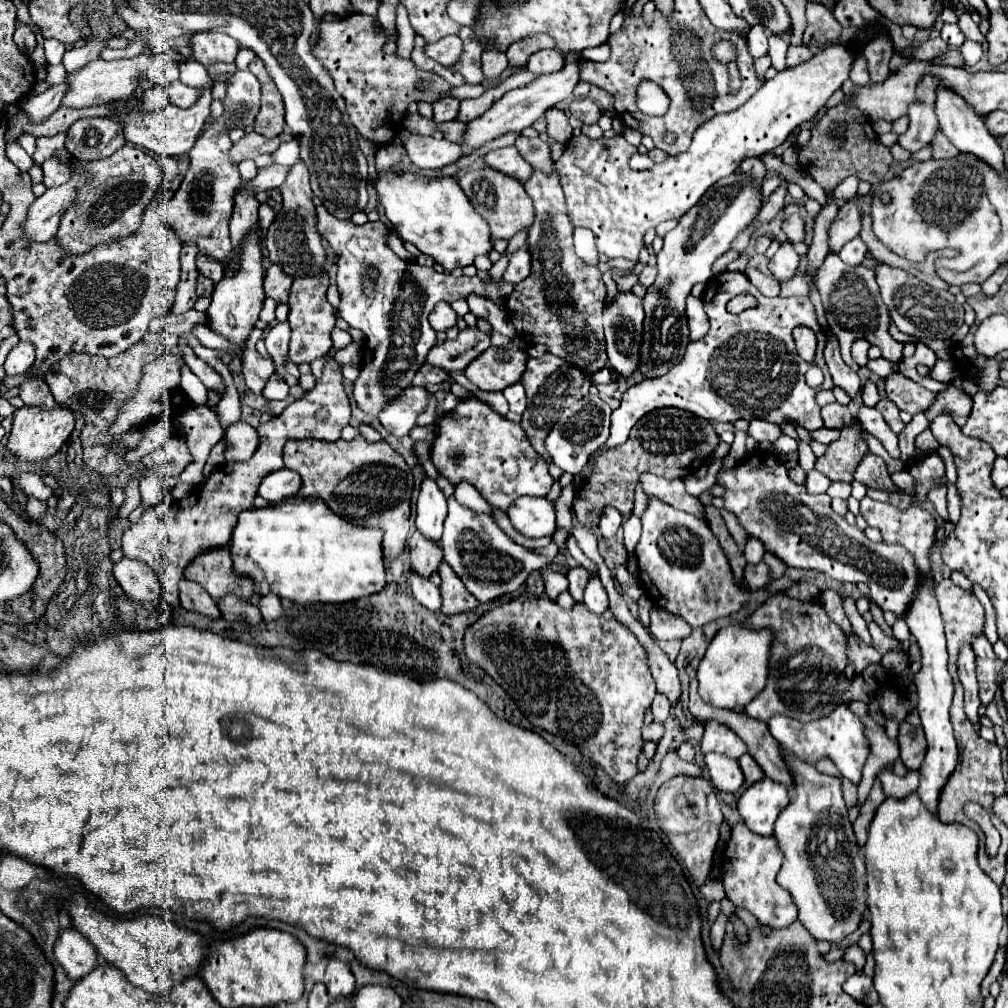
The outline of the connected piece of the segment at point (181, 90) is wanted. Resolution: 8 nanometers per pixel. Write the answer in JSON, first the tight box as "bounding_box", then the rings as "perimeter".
{"bounding_box":[168,80,200,108],"perimeter":[[[178,80],[168,86],[168,96],[170,96],[170,104],[174,104],[178,108],[190,108],[198,100],[200,90],[190,88]]]}

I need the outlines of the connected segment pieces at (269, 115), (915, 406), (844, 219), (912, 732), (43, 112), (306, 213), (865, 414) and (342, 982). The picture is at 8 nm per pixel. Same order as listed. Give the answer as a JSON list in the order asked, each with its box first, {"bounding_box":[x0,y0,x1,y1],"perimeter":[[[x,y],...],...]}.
[{"bounding_box":[250,58,284,136],"perimeter":[[[256,58],[250,64],[250,70],[256,74],[256,78],[260,80],[262,86],[262,106],[258,112],[258,118],[254,120],[254,130],[262,136],[278,136],[280,132],[284,132],[284,104],[282,98],[274,86],[274,82],[270,80],[270,76],[266,74],[266,68],[262,64],[260,58]]]},{"bounding_box":[884,372,934,414],"perimeter":[[[892,372],[888,378],[884,378],[886,384],[886,396],[904,412],[916,414],[926,410],[934,402],[934,392],[926,390],[918,382],[906,378],[900,372]]]},{"bounding_box":[830,200,862,252],"perimeter":[[[854,200],[846,202],[840,208],[836,222],[830,226],[830,250],[832,252],[838,252],[848,240],[860,234],[860,220],[862,220],[860,206]]]},{"bounding_box":[898,722,926,770],"perimeter":[[[902,722],[898,742],[900,742],[902,762],[910,770],[920,768],[922,760],[924,760],[924,754],[926,754],[926,736],[924,736],[922,726],[912,726],[908,722]]]},{"bounding_box":[22,84,66,124],"perimeter":[[[66,84],[52,86],[52,88],[48,88],[46,92],[42,92],[38,96],[30,96],[22,104],[22,110],[28,114],[32,124],[42,124],[44,120],[48,120],[58,110],[64,92],[66,92]]]},{"bounding_box":[266,162,326,278],"perimeter":[[[298,162],[290,168],[286,182],[280,188],[282,192],[282,210],[276,214],[274,222],[266,234],[266,250],[268,260],[280,266],[288,276],[302,278],[302,276],[320,276],[326,264],[326,250],[322,246],[322,236],[316,230],[316,206],[312,202],[310,178],[308,168],[304,162]]]},{"bounding_box":[858,406,900,458],"perimeter":[[[862,406],[860,412],[858,412],[858,420],[862,422],[862,428],[864,428],[868,434],[876,436],[876,438],[884,444],[884,448],[890,452],[890,456],[898,458],[898,454],[900,454],[898,436],[888,428],[888,424],[884,422],[882,414],[876,412],[876,408]]]},{"bounding_box":[324,958,354,1000],"perimeter":[[[330,958],[326,976],[324,976],[324,984],[328,988],[328,994],[334,1000],[350,996],[354,992],[354,976],[350,972],[350,966],[338,958]]]}]

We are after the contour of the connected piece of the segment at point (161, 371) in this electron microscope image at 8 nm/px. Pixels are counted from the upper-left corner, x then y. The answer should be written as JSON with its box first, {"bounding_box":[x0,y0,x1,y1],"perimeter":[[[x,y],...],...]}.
{"bounding_box":[108,352,182,434],"perimeter":[[[166,352],[156,362],[148,364],[144,368],[142,382],[138,386],[138,392],[132,400],[124,404],[120,410],[116,422],[108,430],[110,434],[122,434],[128,428],[132,428],[138,422],[144,422],[146,418],[152,418],[160,412],[158,398],[164,390],[178,386],[180,382],[180,358],[182,352]]]}

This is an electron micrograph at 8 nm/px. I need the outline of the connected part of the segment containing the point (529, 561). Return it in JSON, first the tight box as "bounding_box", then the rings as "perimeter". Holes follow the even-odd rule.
{"bounding_box":[442,496,566,602],"perimeter":[[[454,496],[448,498],[448,518],[444,522],[442,548],[444,548],[444,560],[452,566],[452,570],[462,578],[466,588],[480,602],[488,602],[502,594],[514,592],[530,576],[532,570],[550,566],[552,570],[566,572],[558,564],[552,564],[552,560],[516,544],[502,528],[498,528],[498,524],[490,514],[474,512],[472,508],[460,504]],[[490,582],[506,582],[506,588],[488,588]]]}

